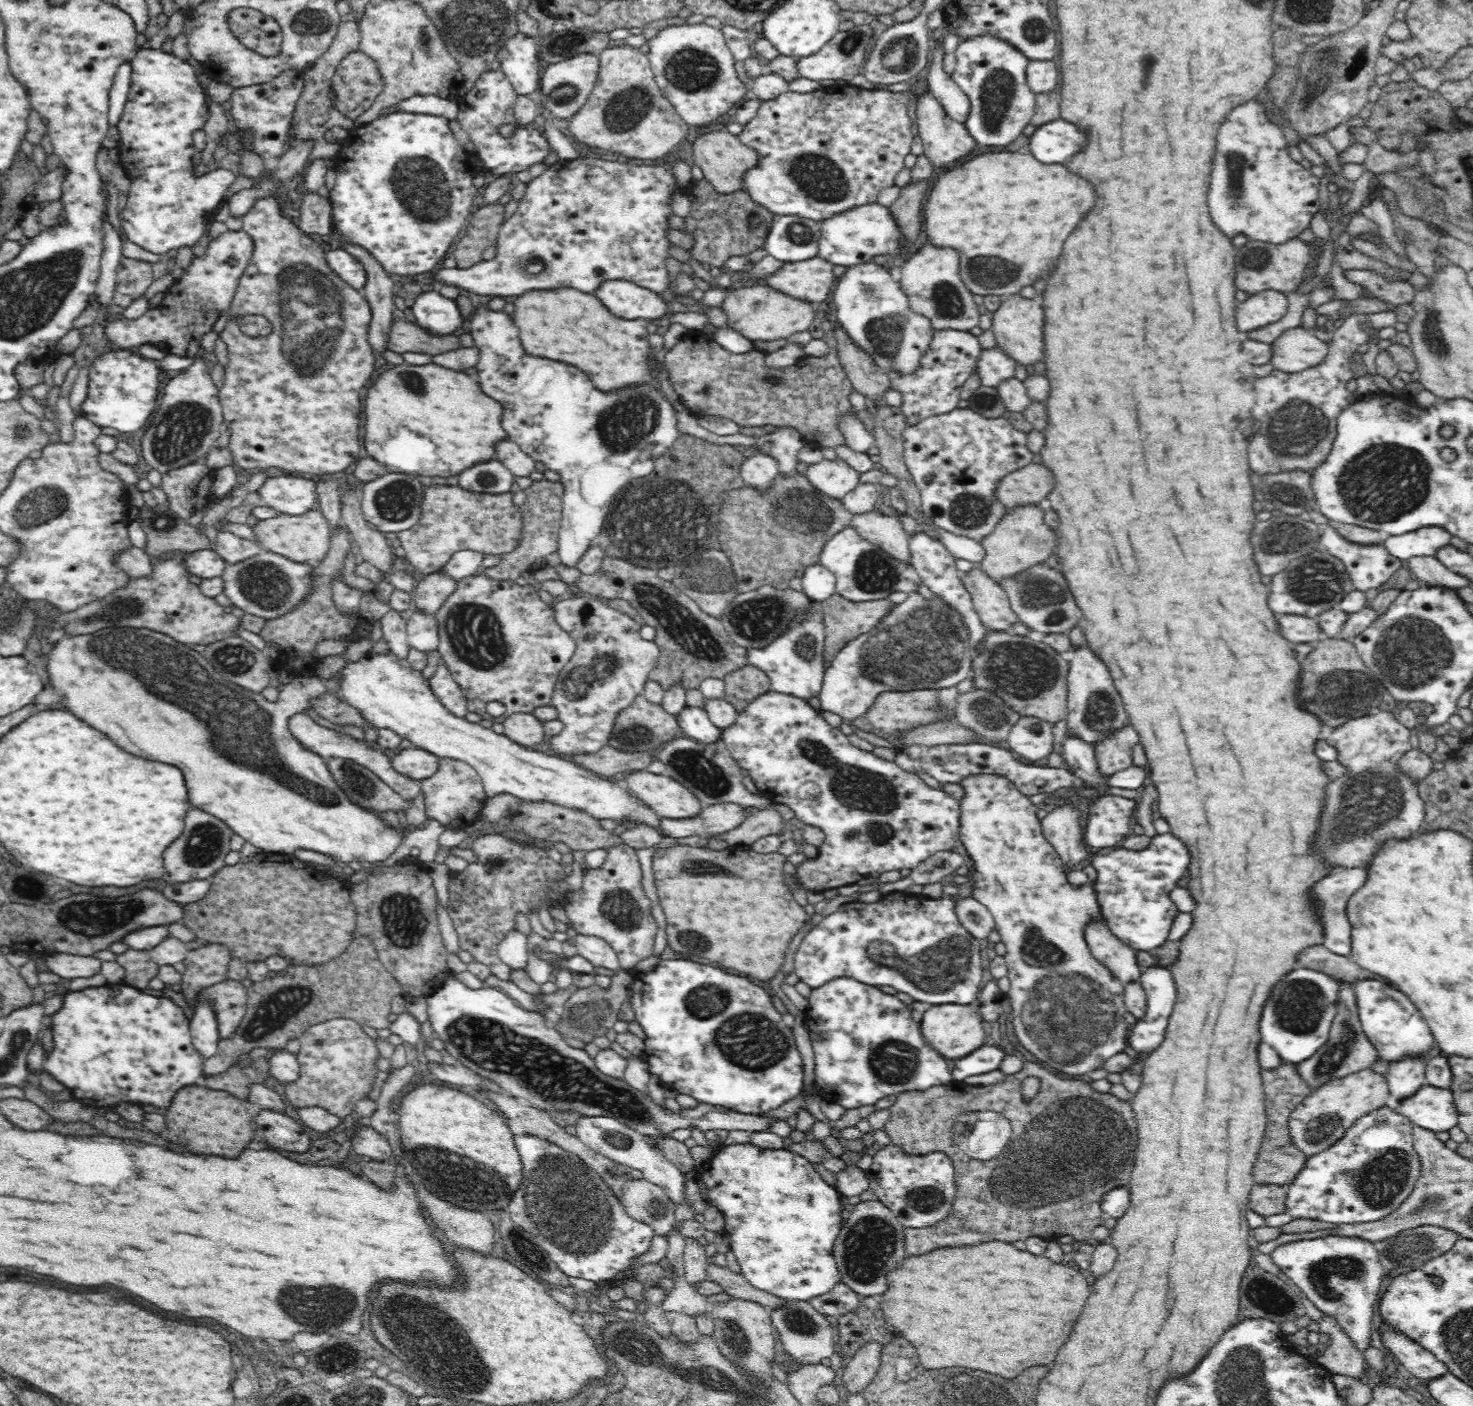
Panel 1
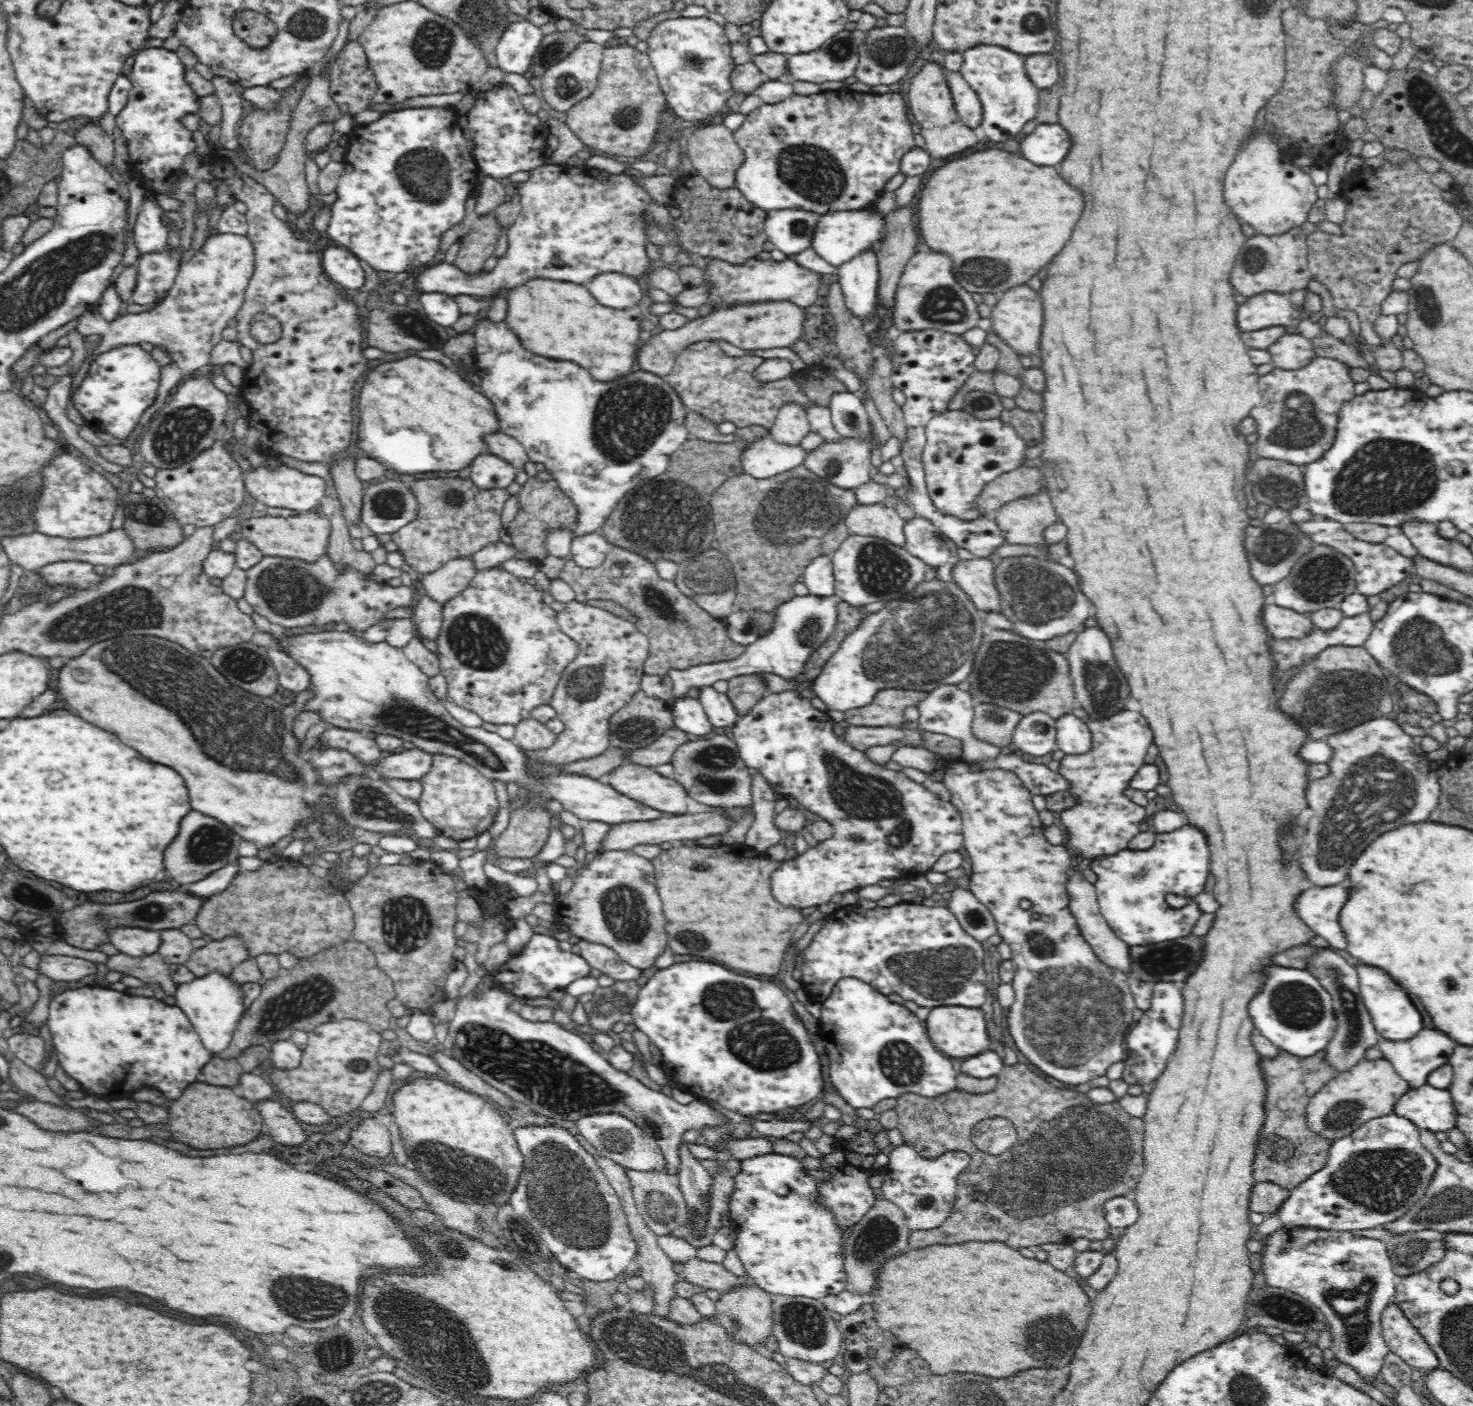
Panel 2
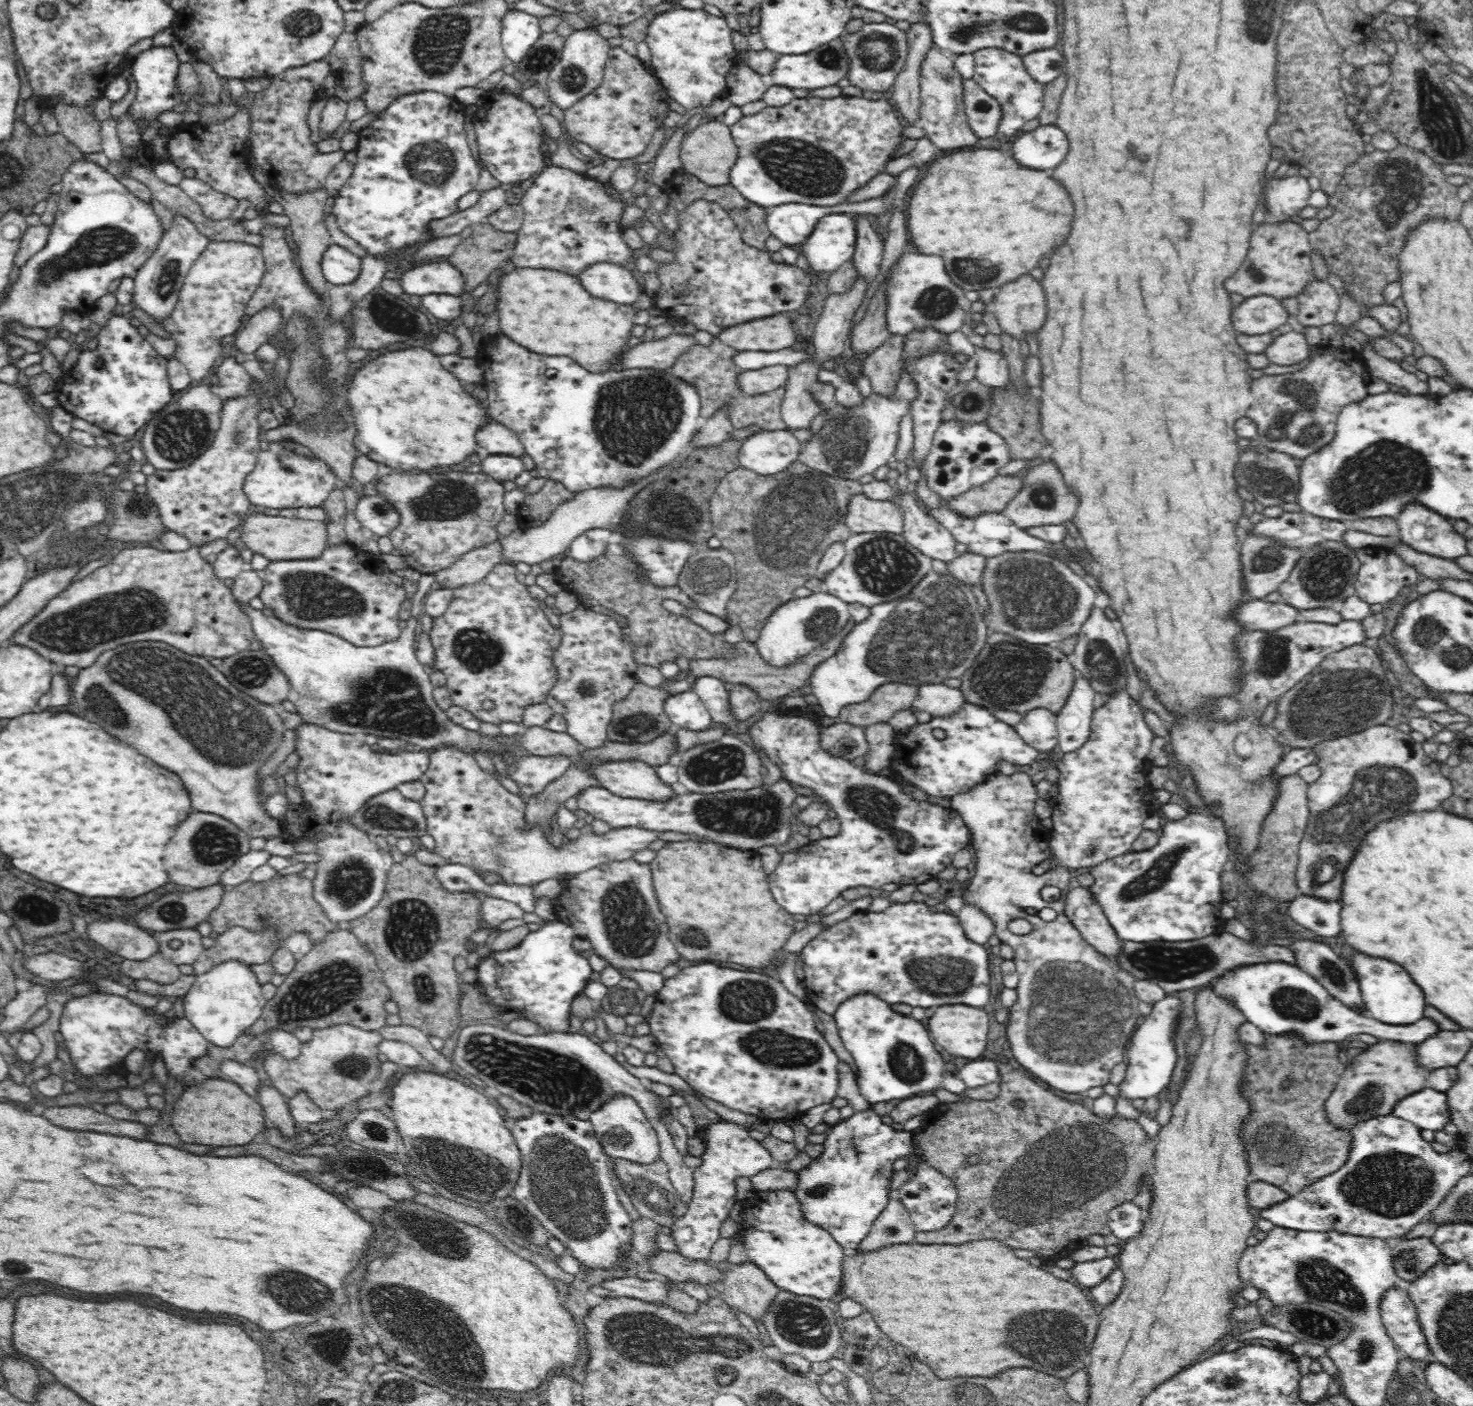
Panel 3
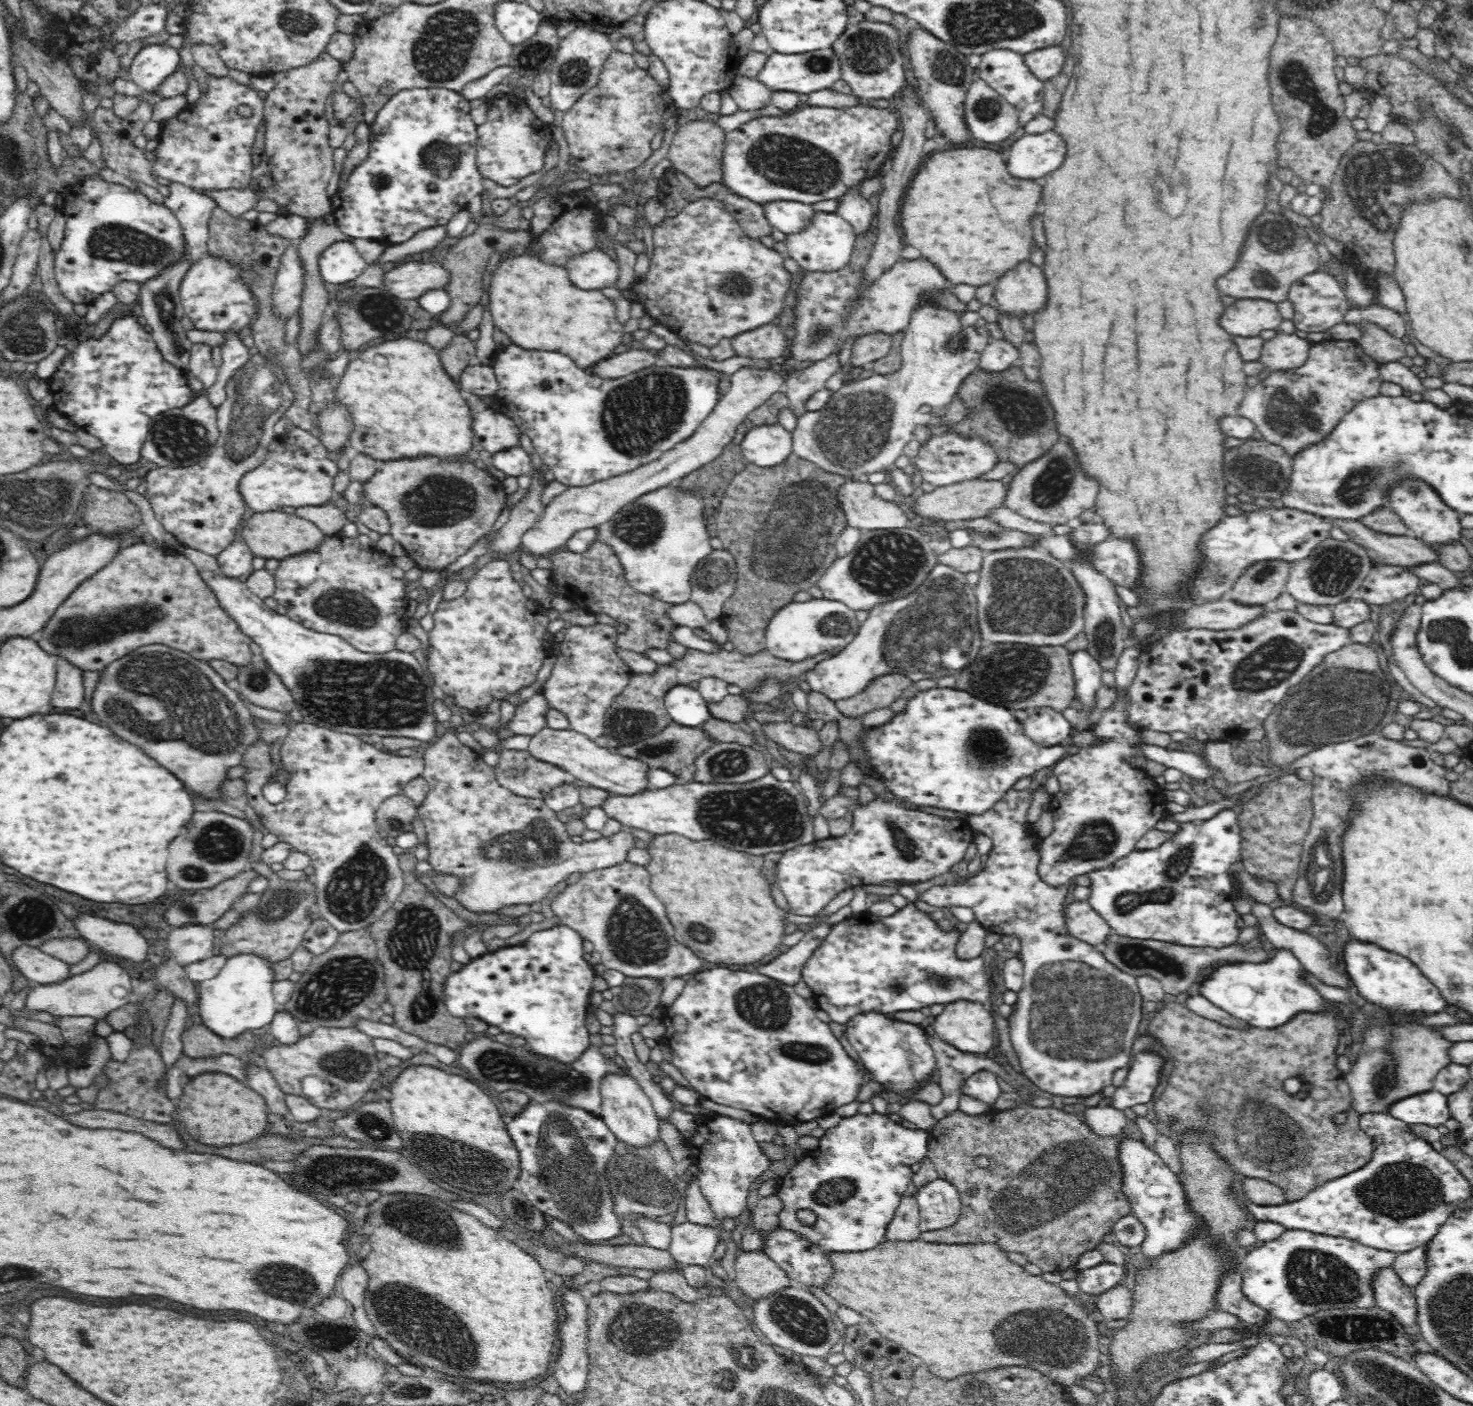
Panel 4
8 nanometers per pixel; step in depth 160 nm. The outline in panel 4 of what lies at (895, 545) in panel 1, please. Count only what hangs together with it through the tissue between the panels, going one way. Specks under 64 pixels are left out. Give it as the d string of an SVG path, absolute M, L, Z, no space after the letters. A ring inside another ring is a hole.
M850 478L841 486L838 500L842 503L842 510L846 515L848 526L858 529L861 532L870 530L888 530L909 527L910 520L904 515L902 508L894 501L890 502L881 499L874 492L874 485L867 482L860 482L858 479Z

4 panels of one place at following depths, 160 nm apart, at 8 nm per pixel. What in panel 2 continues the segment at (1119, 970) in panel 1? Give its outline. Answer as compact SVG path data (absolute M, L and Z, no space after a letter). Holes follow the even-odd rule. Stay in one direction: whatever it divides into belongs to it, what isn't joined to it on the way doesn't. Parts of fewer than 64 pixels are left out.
M1081 872L1074 874L1067 880L1067 893L1069 896L1069 909L1072 915L1077 919L1082 936L1088 941L1093 951L1098 955L1102 963L1112 968L1117 968L1131 975L1130 972L1130 945L1126 944L1106 922L1106 919L1100 912L1097 896L1095 893L1095 884L1084 879Z

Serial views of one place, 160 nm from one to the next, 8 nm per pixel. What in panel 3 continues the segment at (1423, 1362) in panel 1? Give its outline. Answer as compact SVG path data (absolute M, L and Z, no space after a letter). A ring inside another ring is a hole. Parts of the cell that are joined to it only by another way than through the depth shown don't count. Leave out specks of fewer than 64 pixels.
M1394 1286L1384 1294L1381 1319L1401 1356L1427 1361L1434 1358L1420 1328L1415 1306L1411 1304L1406 1290Z

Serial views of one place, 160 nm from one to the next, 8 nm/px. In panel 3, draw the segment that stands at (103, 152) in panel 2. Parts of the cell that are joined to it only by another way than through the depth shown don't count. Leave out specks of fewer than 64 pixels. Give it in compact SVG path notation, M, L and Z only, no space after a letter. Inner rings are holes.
M59 107L54 110L59 126L59 138L74 143L82 154L102 152L101 122L78 107Z

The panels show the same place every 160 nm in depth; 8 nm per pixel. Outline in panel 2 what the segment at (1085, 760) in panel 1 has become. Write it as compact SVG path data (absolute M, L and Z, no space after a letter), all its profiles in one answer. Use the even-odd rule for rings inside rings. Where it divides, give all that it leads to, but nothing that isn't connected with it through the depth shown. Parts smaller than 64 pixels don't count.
M1073 713L1056 720L1057 748L1066 755L1084 754L1091 747L1091 730Z

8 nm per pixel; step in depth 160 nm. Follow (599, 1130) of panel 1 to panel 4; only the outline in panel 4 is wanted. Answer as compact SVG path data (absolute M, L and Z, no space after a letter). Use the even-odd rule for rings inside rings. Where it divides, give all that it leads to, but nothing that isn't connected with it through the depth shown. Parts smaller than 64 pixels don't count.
M628 1073L625 1077L616 1077L610 1074L601 1082L601 1095L603 1098L601 1112L599 1114L602 1122L608 1125L608 1129L617 1137L619 1143L625 1146L646 1147L652 1146L660 1140L660 1127L658 1126L658 1115L652 1107L652 1101L640 1083Z

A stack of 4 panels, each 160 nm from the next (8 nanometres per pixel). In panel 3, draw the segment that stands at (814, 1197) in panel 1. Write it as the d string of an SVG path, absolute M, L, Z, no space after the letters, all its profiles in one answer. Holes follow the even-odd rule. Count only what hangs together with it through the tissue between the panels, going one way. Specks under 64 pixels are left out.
M758 1192L758 1218L749 1226L747 1221L741 1224L740 1235L746 1242L746 1250L751 1264L762 1269L768 1281L783 1292L797 1294L800 1297L814 1297L833 1303L840 1297L842 1285L842 1261L844 1261L844 1247L837 1243L820 1223L814 1223L805 1218L800 1199L792 1192Z

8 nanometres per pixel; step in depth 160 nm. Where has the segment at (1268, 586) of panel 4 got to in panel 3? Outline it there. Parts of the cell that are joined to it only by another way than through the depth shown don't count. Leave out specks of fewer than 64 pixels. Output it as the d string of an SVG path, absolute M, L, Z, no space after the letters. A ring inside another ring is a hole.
M1242 516L1240 524L1238 524L1242 565L1241 573L1245 578L1244 584L1249 594L1248 598L1265 599L1272 592L1277 592L1279 585L1288 579L1291 570L1303 555L1303 550L1298 548L1288 549L1288 547L1278 545L1278 543L1274 542L1274 539L1252 535L1252 528L1254 526L1250 522L1250 519Z

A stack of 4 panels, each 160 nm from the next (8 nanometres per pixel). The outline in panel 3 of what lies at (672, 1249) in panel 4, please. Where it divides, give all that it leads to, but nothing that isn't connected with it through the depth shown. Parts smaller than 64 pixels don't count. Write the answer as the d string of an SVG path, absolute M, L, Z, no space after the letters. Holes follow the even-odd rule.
M720 1121L703 1128L700 1135L706 1142L702 1163L693 1170L694 1196L687 1205L686 1212L677 1218L671 1227L671 1237L677 1246L677 1252L688 1260L709 1261L710 1250L720 1238L720 1226L728 1220L730 1210L736 1202L736 1178L750 1178L761 1170L774 1167L773 1156L760 1141L749 1136L744 1125Z

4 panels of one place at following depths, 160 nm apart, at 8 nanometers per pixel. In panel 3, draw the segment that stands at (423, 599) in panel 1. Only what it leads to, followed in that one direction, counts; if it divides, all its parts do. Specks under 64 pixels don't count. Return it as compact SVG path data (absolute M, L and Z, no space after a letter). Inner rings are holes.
M496 541L492 545L480 547L464 554L449 568L435 572L435 582L438 582L442 589L456 590L460 586L480 582L492 569L503 562L501 542Z

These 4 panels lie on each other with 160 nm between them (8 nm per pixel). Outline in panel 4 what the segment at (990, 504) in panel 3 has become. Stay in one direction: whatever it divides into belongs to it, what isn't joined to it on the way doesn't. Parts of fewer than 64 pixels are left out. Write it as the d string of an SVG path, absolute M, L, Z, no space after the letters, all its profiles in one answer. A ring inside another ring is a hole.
M970 480L960 484L938 487L932 492L918 492L913 511L916 515L926 519L944 520L972 520L988 517L990 510L998 509L1005 501L1009 487L1000 480Z

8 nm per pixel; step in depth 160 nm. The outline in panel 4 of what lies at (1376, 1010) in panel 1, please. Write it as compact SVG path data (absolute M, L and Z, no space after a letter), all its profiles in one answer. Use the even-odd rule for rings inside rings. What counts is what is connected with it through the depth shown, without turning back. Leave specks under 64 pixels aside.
M1362 942L1347 943L1344 948L1344 964L1350 980L1358 988L1360 996L1368 1003L1380 1007L1391 1015L1441 1013L1447 1008L1446 1000L1438 998L1438 990L1422 978L1420 970L1410 966L1408 958L1390 954L1388 950L1378 950L1378 946L1362 946Z

